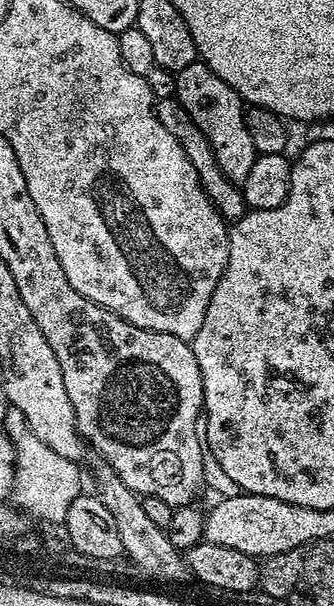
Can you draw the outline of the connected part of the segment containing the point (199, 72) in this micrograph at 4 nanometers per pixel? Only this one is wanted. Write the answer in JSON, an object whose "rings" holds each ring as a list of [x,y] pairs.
{"rings":[[[201,60],[177,71],[176,88],[178,102],[184,104],[196,128],[200,128],[200,132],[204,132],[208,138],[208,144],[216,156],[216,164],[220,164],[220,172],[224,172],[230,182],[242,183],[259,156],[252,144],[252,136],[248,136],[242,97]]]}

